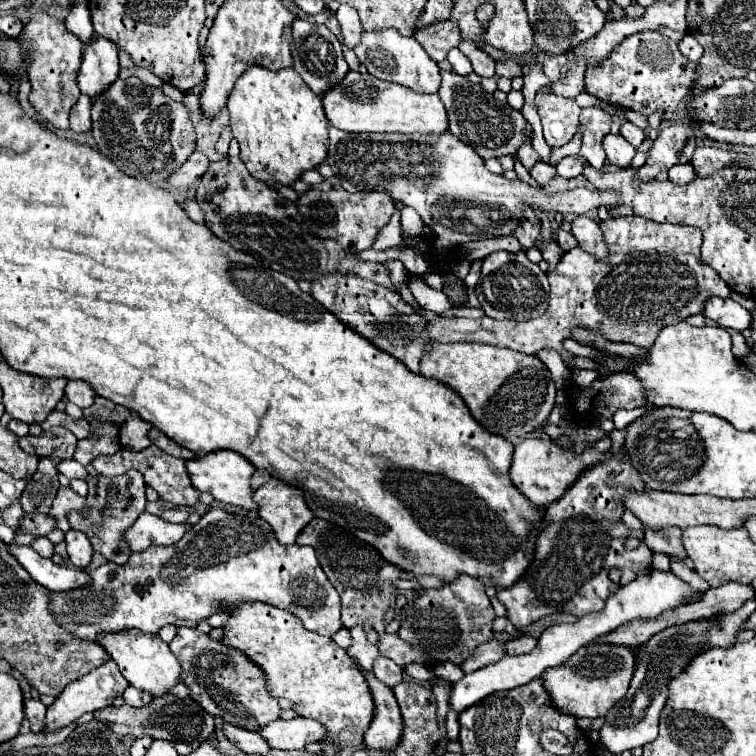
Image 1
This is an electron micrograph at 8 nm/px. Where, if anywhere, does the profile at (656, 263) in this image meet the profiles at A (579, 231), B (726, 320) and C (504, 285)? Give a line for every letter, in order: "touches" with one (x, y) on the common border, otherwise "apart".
A: touches (604, 241)
B: touches (710, 297)
C: touches (527, 319)

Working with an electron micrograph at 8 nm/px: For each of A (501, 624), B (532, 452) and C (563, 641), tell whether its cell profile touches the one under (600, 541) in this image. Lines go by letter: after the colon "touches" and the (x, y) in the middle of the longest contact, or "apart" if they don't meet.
A: touches (512, 623)
B: touches (577, 479)
C: touches (615, 592)

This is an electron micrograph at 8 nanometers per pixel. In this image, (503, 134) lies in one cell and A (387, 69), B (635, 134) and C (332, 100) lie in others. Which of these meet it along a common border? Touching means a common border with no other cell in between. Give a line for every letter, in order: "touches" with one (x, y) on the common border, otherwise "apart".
A: touches (441, 80)
B: apart
C: touches (444, 109)

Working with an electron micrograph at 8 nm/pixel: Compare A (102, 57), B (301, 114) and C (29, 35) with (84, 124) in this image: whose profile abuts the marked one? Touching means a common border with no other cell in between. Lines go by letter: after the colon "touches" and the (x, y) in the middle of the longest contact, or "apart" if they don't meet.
A: touches (87, 96)
B: apart
C: touches (71, 109)

